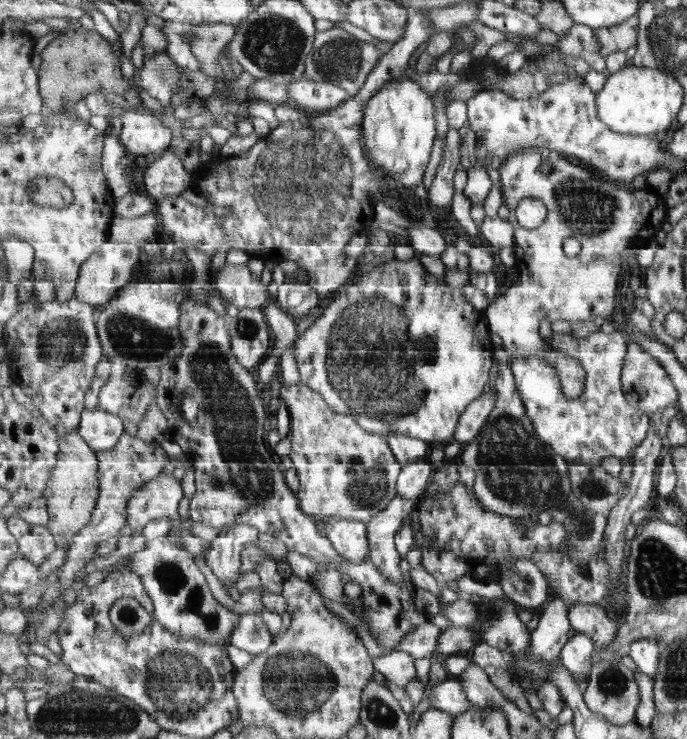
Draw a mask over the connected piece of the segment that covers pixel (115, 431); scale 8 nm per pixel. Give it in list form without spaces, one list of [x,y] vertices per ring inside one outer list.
[[[101,408],[85,410],[78,430],[90,447],[98,453],[117,446],[124,435],[123,422],[120,416]]]

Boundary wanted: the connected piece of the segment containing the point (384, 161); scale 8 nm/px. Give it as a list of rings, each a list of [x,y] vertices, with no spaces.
[[[398,78],[398,80],[392,80],[389,84],[386,84],[376,96],[367,104],[367,109],[365,109],[365,118],[363,118],[362,134],[364,140],[364,149],[366,150],[366,157],[370,160],[373,167],[376,167],[377,172],[383,171],[383,173],[389,173],[393,179],[399,183],[400,186],[404,188],[413,188],[413,186],[419,186],[423,182],[423,176],[427,172],[427,164],[431,160],[431,150],[433,150],[433,142],[437,139],[437,124],[436,124],[436,109],[433,105],[433,96],[429,97],[427,92],[413,81],[413,79]]]

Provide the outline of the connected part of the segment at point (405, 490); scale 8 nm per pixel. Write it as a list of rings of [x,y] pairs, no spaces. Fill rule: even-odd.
[[[428,456],[403,466],[397,483],[398,494],[407,500],[421,500],[433,479],[436,467],[429,462]]]

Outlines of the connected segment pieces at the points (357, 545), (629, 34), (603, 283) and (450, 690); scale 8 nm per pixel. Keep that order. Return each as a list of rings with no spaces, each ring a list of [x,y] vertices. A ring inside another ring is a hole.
[[[329,517],[321,524],[322,532],[332,545],[355,564],[370,560],[368,525],[358,520]]]
[[[637,14],[624,23],[596,29],[596,35],[602,44],[602,53],[605,56],[619,51],[625,51],[631,46],[636,46],[640,28],[640,16]]]
[[[525,148],[515,151],[515,154],[505,162],[500,174],[500,190],[506,206],[509,208],[507,220],[515,228],[514,254],[520,272],[518,282],[505,293],[497,297],[487,308],[488,325],[490,332],[495,333],[502,339],[502,346],[511,352],[522,355],[543,355],[543,360],[551,364],[557,370],[557,376],[561,380],[561,390],[574,399],[585,391],[587,384],[586,370],[579,362],[568,355],[553,351],[539,336],[541,320],[549,322],[555,320],[568,320],[579,324],[585,320],[595,320],[597,316],[610,320],[615,310],[615,296],[619,288],[619,272],[625,267],[624,262],[619,259],[619,253],[626,248],[639,246],[641,243],[651,240],[656,232],[663,230],[664,220],[667,216],[668,206],[665,198],[659,196],[651,189],[630,189],[627,185],[616,186],[616,180],[609,179],[595,167],[588,165],[585,161],[577,159],[573,155],[561,155],[557,151],[545,150],[543,148]],[[548,161],[551,172],[547,175],[541,174],[541,164]],[[537,197],[545,201],[548,206],[548,217],[539,229],[527,230],[523,228],[516,215],[517,207],[524,198]],[[567,238],[576,238],[581,251],[575,256],[567,256],[563,250],[563,242]]]
[[[448,678],[432,688],[426,685],[426,693],[429,694],[431,708],[449,712],[453,716],[463,715],[472,706],[462,682],[454,678]]]

